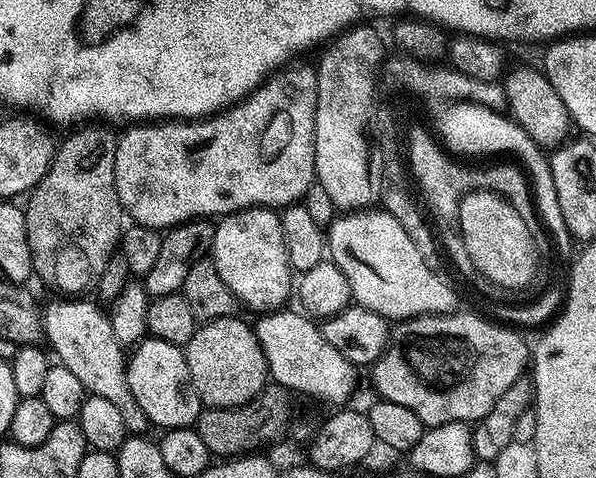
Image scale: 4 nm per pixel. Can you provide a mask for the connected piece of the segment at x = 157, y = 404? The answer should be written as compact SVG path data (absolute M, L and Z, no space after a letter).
M144 338L132 348L128 356L125 379L135 401L139 401L139 409L143 409L150 424L157 426L158 423L161 429L193 427L201 415L203 404L193 388L182 348L162 339Z

